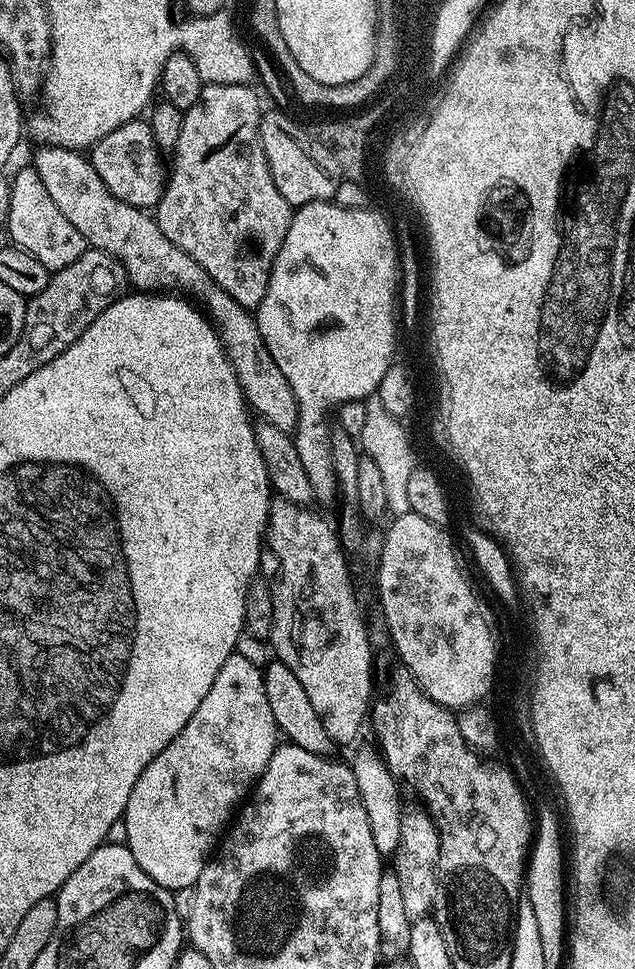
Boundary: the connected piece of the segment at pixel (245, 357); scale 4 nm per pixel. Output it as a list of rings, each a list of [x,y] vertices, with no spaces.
[[[40,146],[34,167],[38,178],[42,178],[42,186],[46,186],[46,194],[50,194],[54,206],[58,206],[63,216],[78,229],[78,234],[82,234],[85,245],[119,260],[128,275],[128,284],[136,287],[133,289],[183,290],[185,293],[193,292],[188,294],[198,296],[204,302],[203,307],[218,327],[220,340],[224,343],[249,409],[257,417],[260,415],[259,419],[263,423],[278,426],[278,430],[289,434],[295,433],[300,417],[296,394],[290,390],[286,374],[278,370],[278,362],[274,362],[270,350],[266,350],[266,342],[262,342],[255,315],[234,302],[226,290],[218,287],[210,274],[206,274],[206,270],[202,270],[194,258],[190,258],[190,254],[174,246],[174,242],[162,234],[155,219],[145,209],[135,208],[114,198],[114,194],[106,190],[106,182],[98,178],[98,170],[94,170],[91,159],[83,151]]]

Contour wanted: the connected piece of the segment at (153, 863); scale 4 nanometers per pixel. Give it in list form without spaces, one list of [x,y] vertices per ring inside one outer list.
[[[232,652],[222,670],[218,670],[214,686],[210,686],[198,710],[194,710],[194,718],[190,718],[174,742],[170,742],[170,746],[166,746],[166,750],[146,766],[146,770],[142,770],[138,782],[134,782],[134,790],[130,790],[130,802],[126,802],[122,819],[128,848],[140,869],[163,888],[191,889],[215,853],[234,813],[266,770],[277,746],[278,729],[270,701],[266,698],[263,671],[254,666],[254,662],[242,658],[242,654]]]

